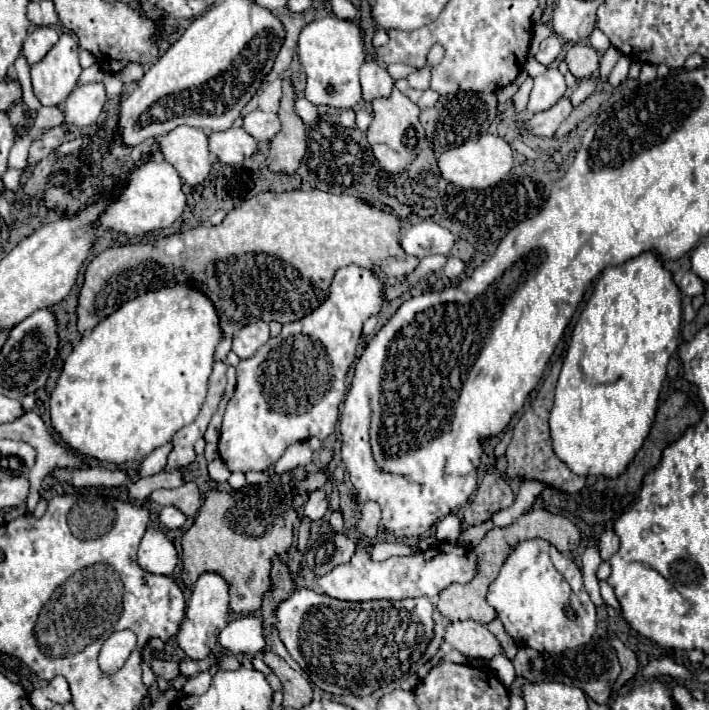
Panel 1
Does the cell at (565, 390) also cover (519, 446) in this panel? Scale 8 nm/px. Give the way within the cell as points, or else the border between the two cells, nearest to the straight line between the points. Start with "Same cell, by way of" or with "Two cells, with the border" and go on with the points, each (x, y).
Two cells, with the border (563, 358), (563, 365), (559, 370), (559, 377), (555, 388), (555, 399), (549, 416), (549, 428), (554, 453), (566, 465), (569, 465), (571, 470)

